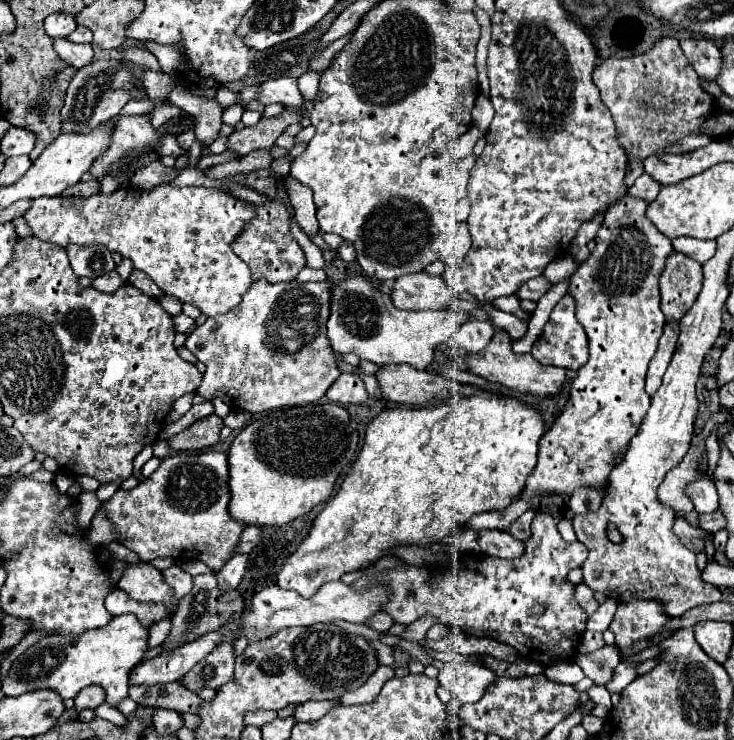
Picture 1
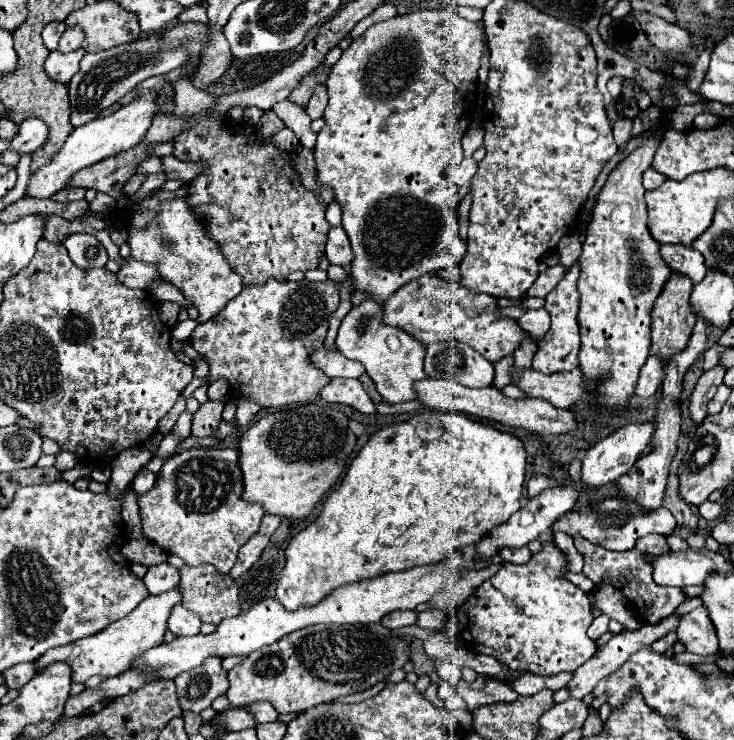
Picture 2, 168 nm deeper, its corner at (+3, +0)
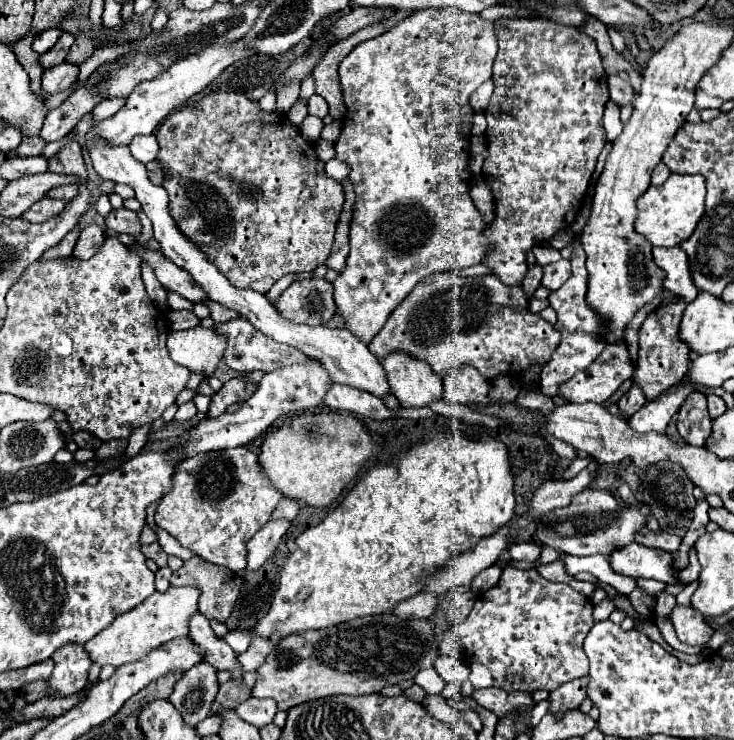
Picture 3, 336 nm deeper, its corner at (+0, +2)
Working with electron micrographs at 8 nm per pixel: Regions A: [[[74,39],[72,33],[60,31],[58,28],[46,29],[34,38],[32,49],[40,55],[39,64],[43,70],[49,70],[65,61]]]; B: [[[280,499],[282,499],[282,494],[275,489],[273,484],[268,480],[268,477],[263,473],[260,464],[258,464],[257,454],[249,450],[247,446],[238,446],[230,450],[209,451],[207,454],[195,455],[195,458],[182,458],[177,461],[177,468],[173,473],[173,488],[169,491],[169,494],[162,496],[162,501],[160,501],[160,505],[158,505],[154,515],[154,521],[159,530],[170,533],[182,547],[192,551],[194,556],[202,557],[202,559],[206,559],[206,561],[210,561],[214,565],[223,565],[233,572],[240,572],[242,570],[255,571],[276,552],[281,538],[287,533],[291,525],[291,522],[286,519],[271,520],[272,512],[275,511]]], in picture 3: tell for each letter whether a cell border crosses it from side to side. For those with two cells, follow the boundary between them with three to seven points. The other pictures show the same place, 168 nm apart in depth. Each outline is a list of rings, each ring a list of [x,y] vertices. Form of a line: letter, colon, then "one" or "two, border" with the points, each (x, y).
A: two, border (63, 32), (57, 41), (40, 55)
B: two, border (270, 520), (247, 541), (245, 569)

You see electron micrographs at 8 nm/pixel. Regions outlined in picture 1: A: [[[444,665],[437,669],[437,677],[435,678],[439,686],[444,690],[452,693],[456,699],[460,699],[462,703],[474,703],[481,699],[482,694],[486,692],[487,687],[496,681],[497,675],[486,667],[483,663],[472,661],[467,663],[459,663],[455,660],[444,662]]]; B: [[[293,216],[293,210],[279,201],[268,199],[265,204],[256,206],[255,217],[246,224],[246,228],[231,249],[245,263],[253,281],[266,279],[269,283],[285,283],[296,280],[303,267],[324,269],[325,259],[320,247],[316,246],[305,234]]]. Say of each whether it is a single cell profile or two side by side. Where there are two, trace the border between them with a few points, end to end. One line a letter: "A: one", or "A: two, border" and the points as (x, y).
A: one
B: two, border (291, 216), (289, 219), (289, 231), (303, 252), (306, 265)

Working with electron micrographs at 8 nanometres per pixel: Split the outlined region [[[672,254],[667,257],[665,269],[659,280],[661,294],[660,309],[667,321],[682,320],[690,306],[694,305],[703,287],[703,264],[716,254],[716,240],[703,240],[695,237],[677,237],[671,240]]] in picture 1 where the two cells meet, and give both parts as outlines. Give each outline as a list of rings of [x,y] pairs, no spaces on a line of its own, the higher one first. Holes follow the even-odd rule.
[[[683,236],[671,240],[671,243],[673,250],[688,255],[688,257],[695,259],[695,261],[699,261],[700,264],[705,264],[706,261],[710,260],[712,256],[716,254],[716,240],[703,240]]]
[[[672,250],[659,280],[660,309],[667,321],[682,320],[694,305],[703,287],[703,264],[684,253]]]

